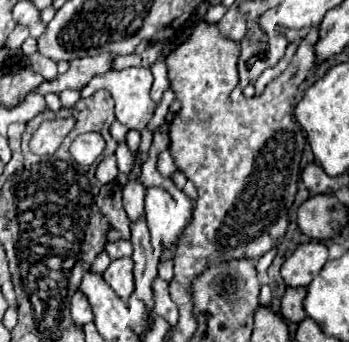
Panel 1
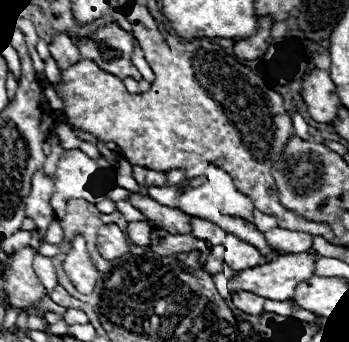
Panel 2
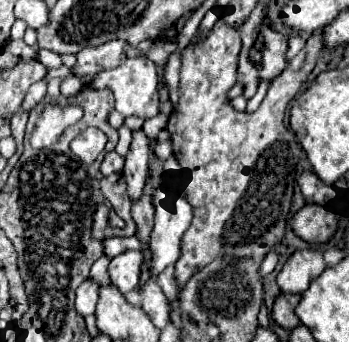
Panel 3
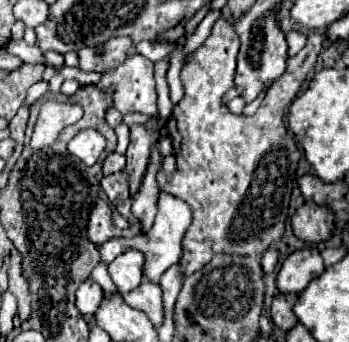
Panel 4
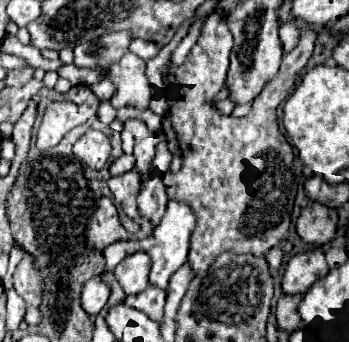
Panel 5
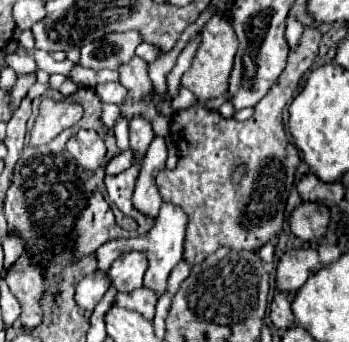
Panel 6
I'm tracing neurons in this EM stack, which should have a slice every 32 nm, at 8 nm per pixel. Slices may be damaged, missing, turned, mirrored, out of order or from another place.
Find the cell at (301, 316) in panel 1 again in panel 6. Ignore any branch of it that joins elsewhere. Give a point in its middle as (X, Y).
(280, 309)

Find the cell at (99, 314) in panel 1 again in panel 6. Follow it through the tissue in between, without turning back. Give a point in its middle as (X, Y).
(130, 331)

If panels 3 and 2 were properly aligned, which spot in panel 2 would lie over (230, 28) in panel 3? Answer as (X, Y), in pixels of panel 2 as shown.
(73, 64)

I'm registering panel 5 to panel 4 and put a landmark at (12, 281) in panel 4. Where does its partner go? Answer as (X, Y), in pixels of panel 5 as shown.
(18, 283)

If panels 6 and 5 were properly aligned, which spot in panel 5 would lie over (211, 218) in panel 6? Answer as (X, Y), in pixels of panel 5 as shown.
(217, 220)

